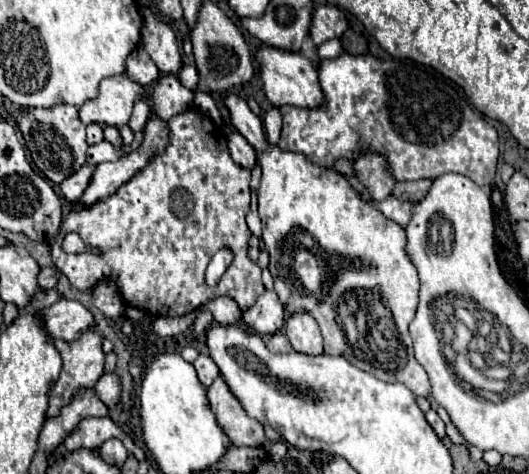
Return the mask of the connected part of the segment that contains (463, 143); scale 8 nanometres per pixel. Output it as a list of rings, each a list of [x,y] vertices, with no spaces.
[[[340,54],[338,58],[334,60],[320,60],[318,62],[318,76],[320,76],[320,86],[328,98],[328,106],[326,108],[318,108],[318,110],[304,110],[304,108],[296,108],[296,106],[282,106],[280,108],[280,114],[282,114],[282,136],[280,136],[280,142],[278,146],[282,150],[288,150],[288,152],[296,152],[296,154],[302,154],[306,156],[312,164],[316,166],[332,166],[336,158],[344,156],[344,158],[352,158],[354,150],[360,148],[362,144],[364,146],[370,146],[372,150],[378,150],[378,152],[386,152],[390,158],[390,164],[392,164],[392,172],[394,172],[394,178],[398,182],[402,180],[420,180],[420,178],[436,178],[436,176],[442,176],[442,174],[448,174],[448,172],[456,172],[456,174],[464,174],[468,176],[472,182],[476,182],[478,186],[486,186],[492,182],[496,174],[497,160],[499,156],[499,140],[494,126],[490,126],[484,116],[480,116],[454,88],[450,82],[446,82],[444,78],[434,78],[432,72],[428,72],[428,86],[426,86],[426,70],[420,70],[416,68],[414,64],[408,64],[408,62],[402,62],[402,60],[376,60],[374,56],[366,54],[366,56],[352,56],[352,54]]]

